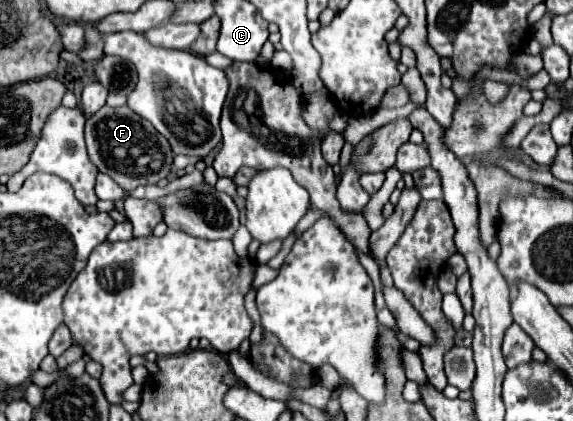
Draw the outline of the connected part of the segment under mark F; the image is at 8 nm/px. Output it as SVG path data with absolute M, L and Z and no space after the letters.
M103 106L97 114L89 116L85 124L85 140L89 158L97 170L109 174L127 194L141 184L157 184L173 170L173 152L165 136L127 106Z

